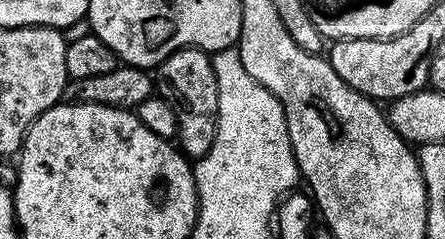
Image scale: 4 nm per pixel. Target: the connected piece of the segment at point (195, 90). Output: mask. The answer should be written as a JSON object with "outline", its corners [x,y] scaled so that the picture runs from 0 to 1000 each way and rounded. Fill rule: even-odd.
{"outline":[[[413,192],[380,226],[353,280],[344,368],[380,427],[398,494],[398,615],[422,669],[445,678],[479,611],[492,523],[492,381],[488,310],[479,310],[474,234],[452,201]]]}

